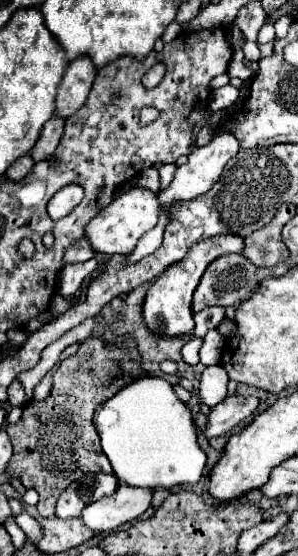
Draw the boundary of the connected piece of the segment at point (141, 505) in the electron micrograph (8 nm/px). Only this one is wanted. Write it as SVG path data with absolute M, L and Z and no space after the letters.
M119 485L117 491L81 511L81 521L95 533L111 533L117 527L137 521L151 505L151 491Z

